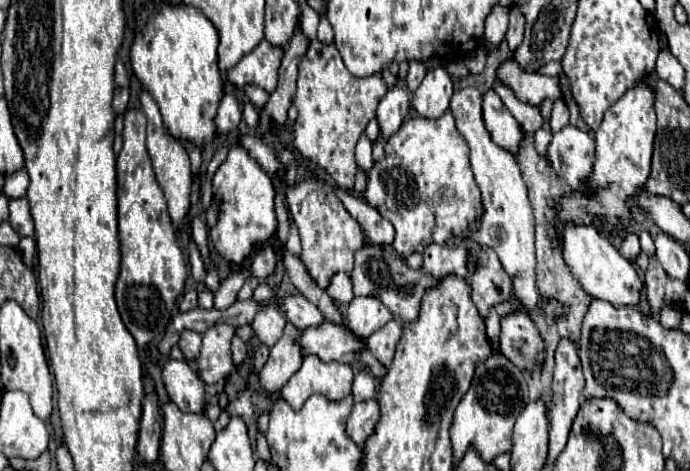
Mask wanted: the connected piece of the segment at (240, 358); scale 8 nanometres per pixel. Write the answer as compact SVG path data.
M236 335L231 342L231 354L233 363L236 367L239 367L247 356L245 343Z

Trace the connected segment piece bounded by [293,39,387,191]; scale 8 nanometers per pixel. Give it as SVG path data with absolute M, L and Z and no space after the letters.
M317 39L311 41L299 63L297 93L293 97L293 105L299 109L299 117L293 123L293 151L311 165L325 169L341 189L353 191L357 171L355 145L367 123L375 117L377 103L385 91L387 87L381 75L363 79L353 77L345 69L335 45L325 45Z

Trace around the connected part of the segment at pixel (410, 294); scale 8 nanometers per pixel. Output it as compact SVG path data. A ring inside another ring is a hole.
M365 245L357 253L351 279L353 279L353 293L355 295L373 295L373 297L381 299L383 305L389 307L389 311L395 317L401 317L403 321L417 319L419 301L421 301L425 289L429 285L437 283L437 279L429 277L427 273L421 273L421 269L419 271L409 269L401 257L397 257L389 247L381 247L381 245Z

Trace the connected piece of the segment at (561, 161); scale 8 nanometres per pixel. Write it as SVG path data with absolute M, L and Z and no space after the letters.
M565 125L561 131L553 133L547 147L547 161L571 189L581 189L591 173L595 157L593 135L581 131L573 125Z

